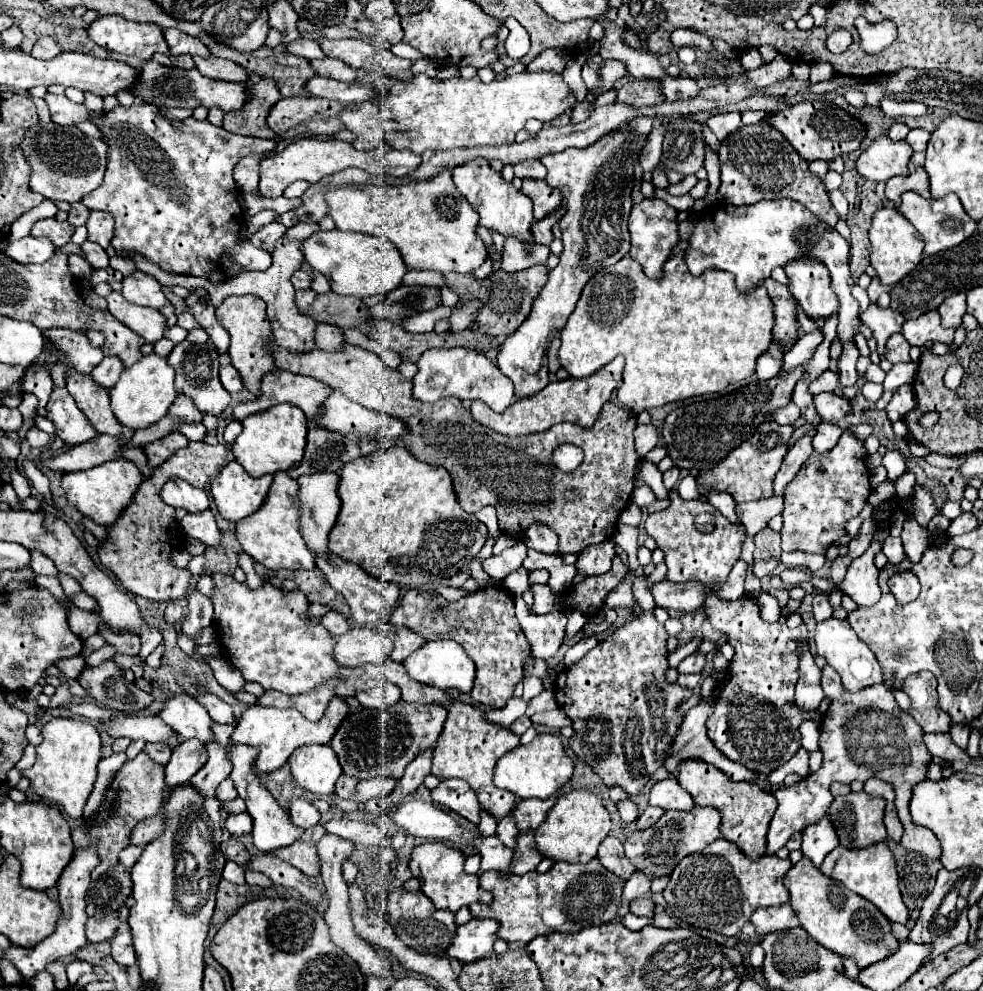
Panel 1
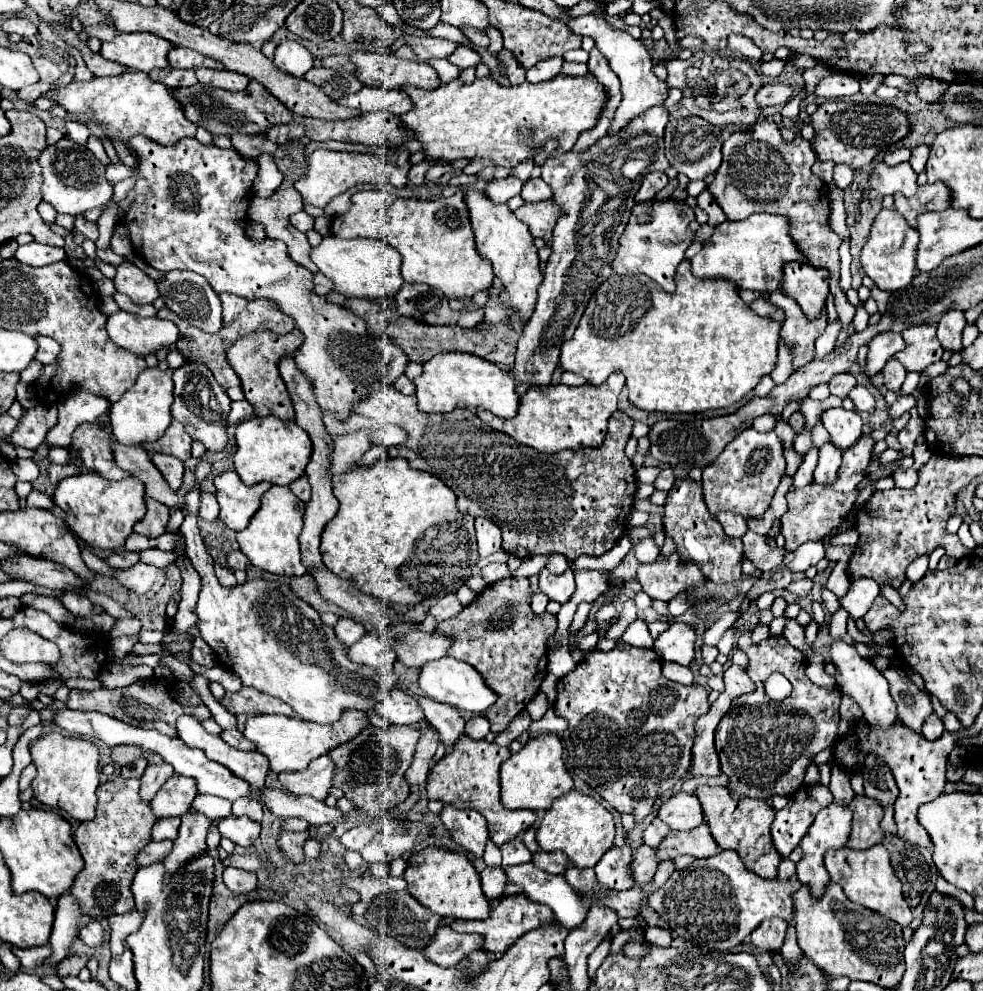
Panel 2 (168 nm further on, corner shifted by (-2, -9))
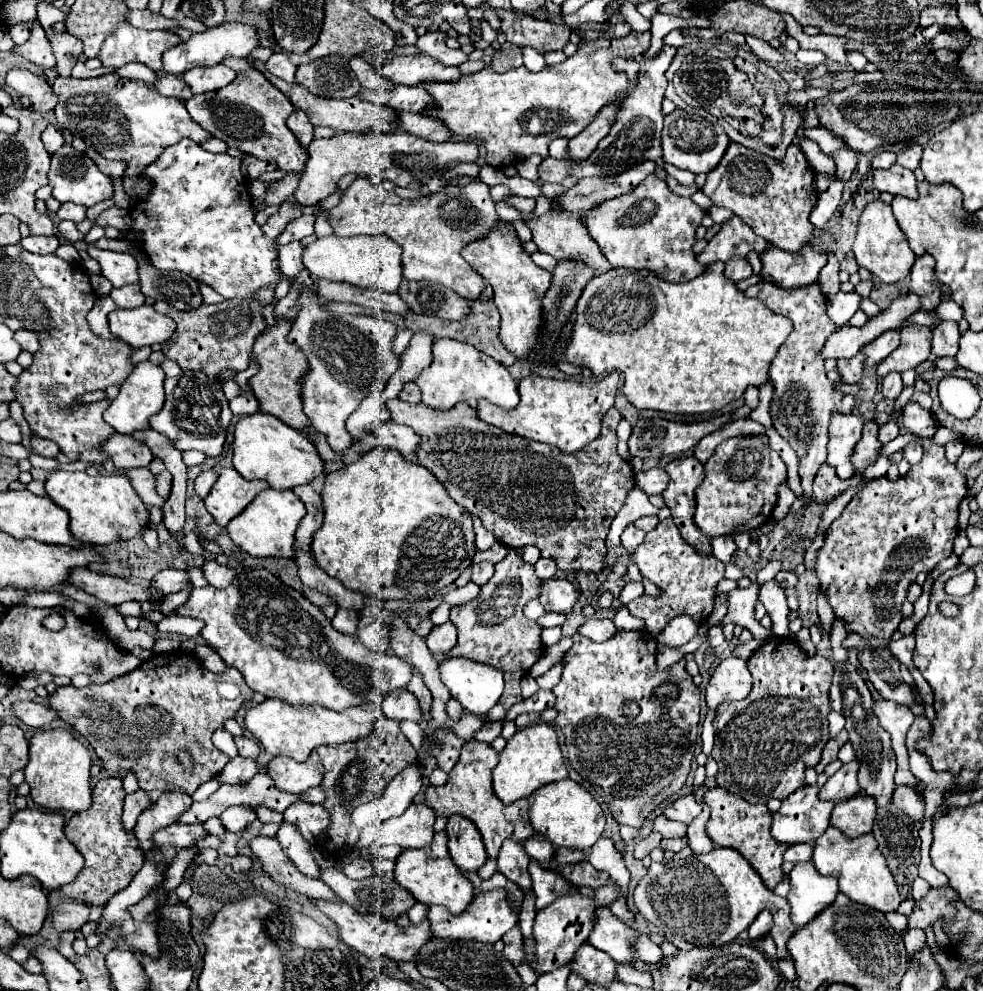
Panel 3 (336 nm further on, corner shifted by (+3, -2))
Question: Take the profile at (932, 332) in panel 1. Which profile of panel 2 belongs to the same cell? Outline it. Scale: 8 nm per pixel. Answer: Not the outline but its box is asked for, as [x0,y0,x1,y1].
[895,324,943,372]

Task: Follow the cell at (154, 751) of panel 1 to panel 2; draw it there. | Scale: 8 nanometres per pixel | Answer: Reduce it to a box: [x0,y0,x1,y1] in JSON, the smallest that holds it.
[139,764,173,802]

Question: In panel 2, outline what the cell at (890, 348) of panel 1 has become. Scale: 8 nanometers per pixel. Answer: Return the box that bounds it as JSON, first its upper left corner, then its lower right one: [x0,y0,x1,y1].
[883,358,907,392]

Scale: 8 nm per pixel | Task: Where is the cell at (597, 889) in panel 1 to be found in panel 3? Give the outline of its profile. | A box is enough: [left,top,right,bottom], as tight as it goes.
[428,889,518,943]

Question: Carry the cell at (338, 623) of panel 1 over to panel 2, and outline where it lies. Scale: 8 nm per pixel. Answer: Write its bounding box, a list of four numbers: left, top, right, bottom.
[333,618,365,646]

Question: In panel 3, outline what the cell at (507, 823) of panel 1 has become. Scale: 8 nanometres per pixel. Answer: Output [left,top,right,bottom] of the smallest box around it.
[498,841,530,889]

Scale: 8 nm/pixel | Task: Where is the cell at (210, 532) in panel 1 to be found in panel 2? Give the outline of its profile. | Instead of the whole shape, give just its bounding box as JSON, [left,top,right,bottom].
[199,492,219,520]

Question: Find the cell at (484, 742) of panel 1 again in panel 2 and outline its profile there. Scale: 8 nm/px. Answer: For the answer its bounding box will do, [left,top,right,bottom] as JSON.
[427,736,537,846]

